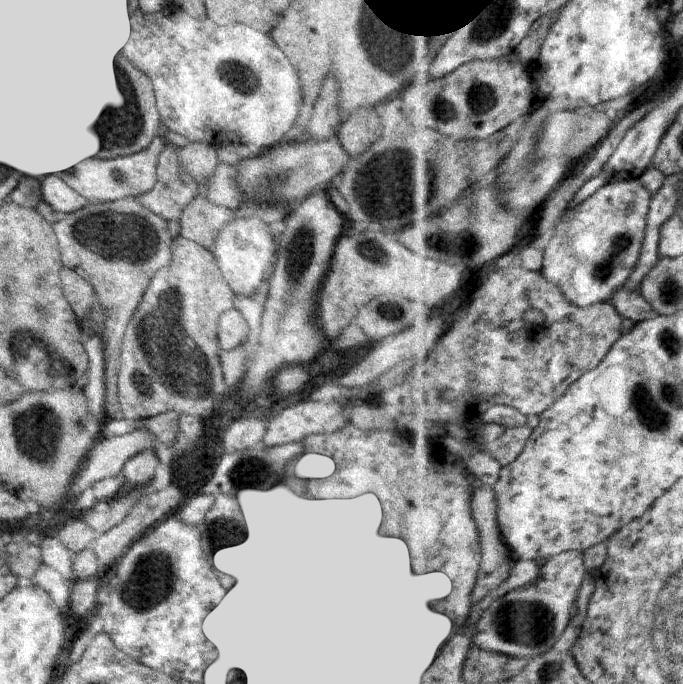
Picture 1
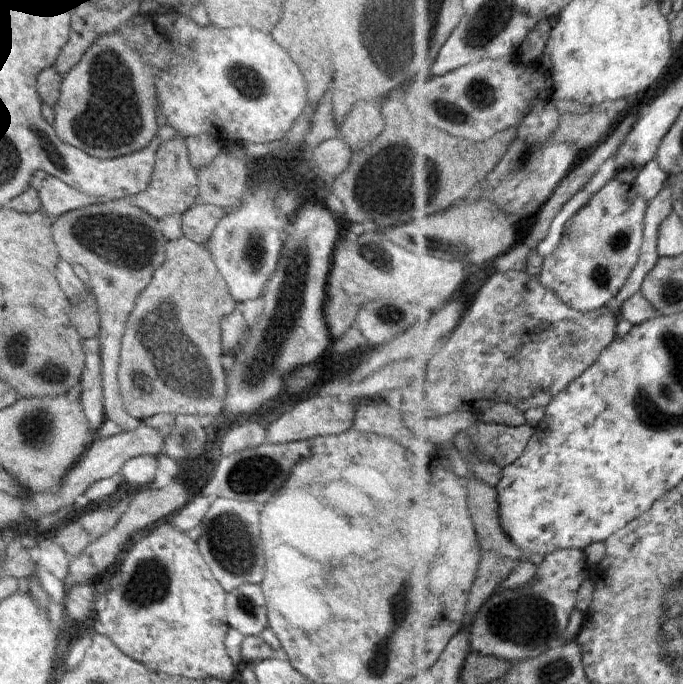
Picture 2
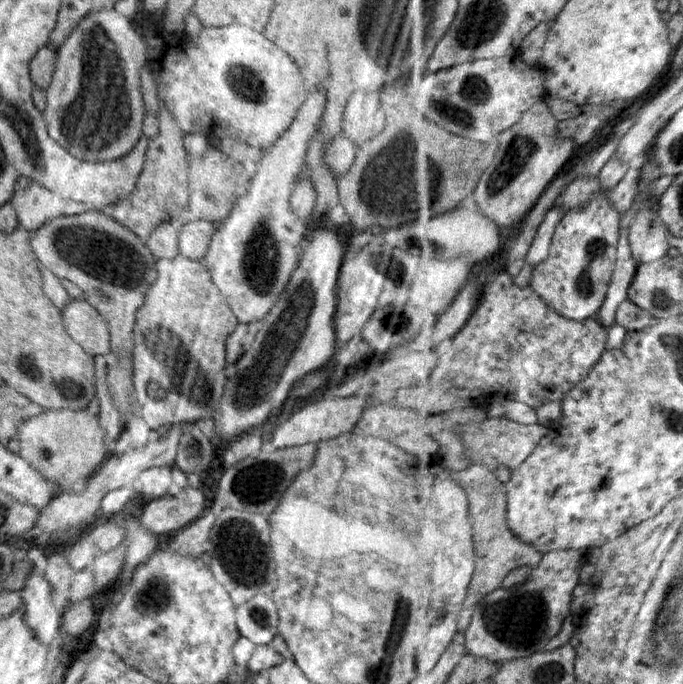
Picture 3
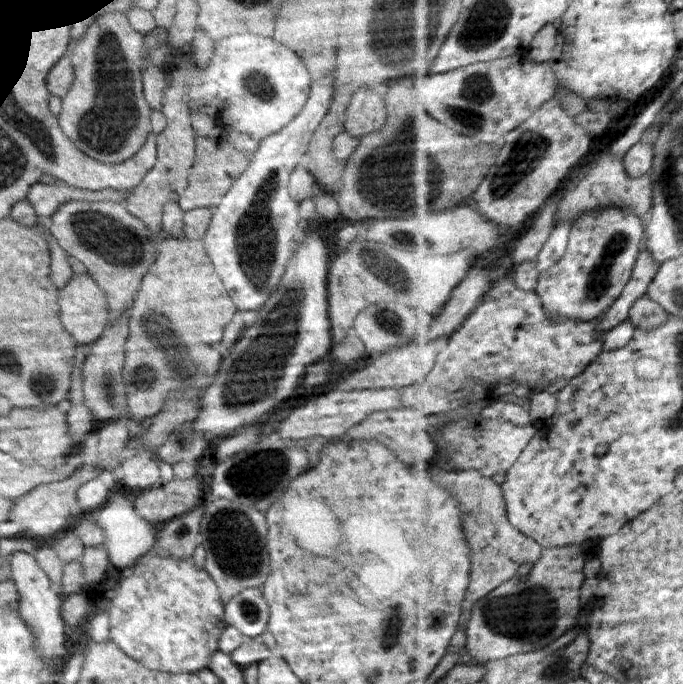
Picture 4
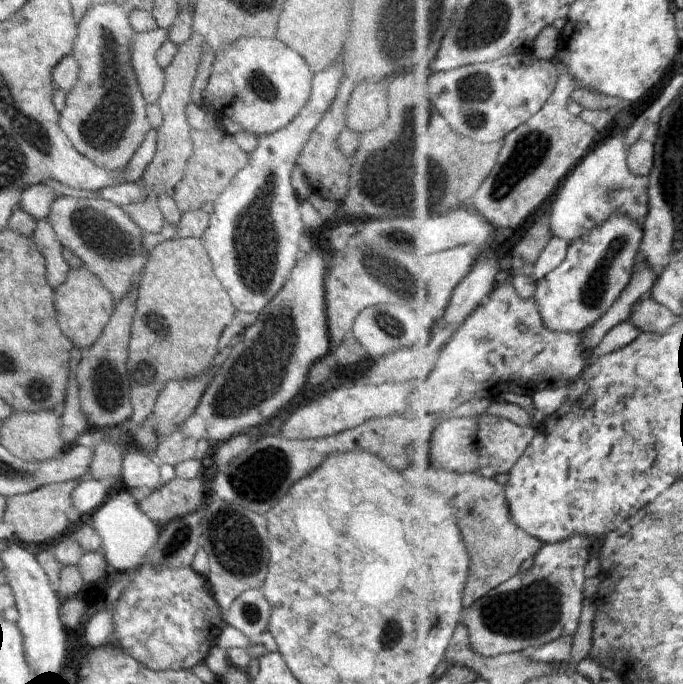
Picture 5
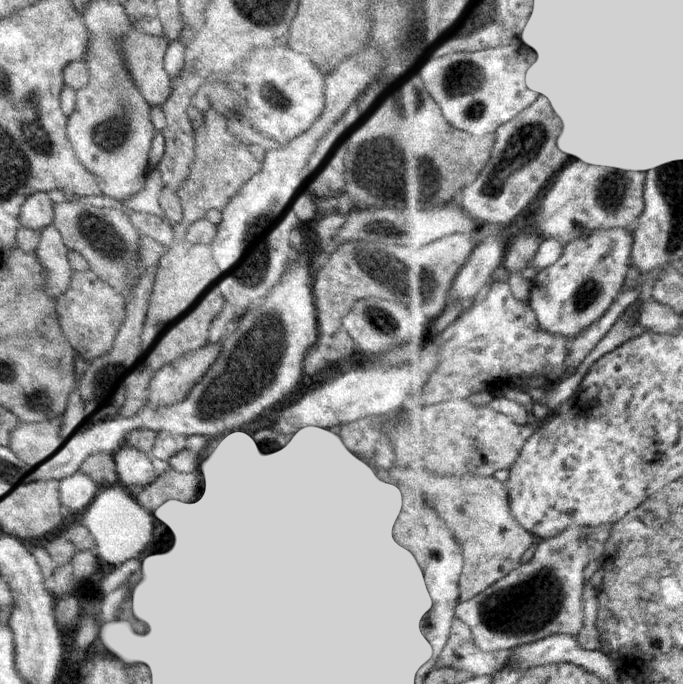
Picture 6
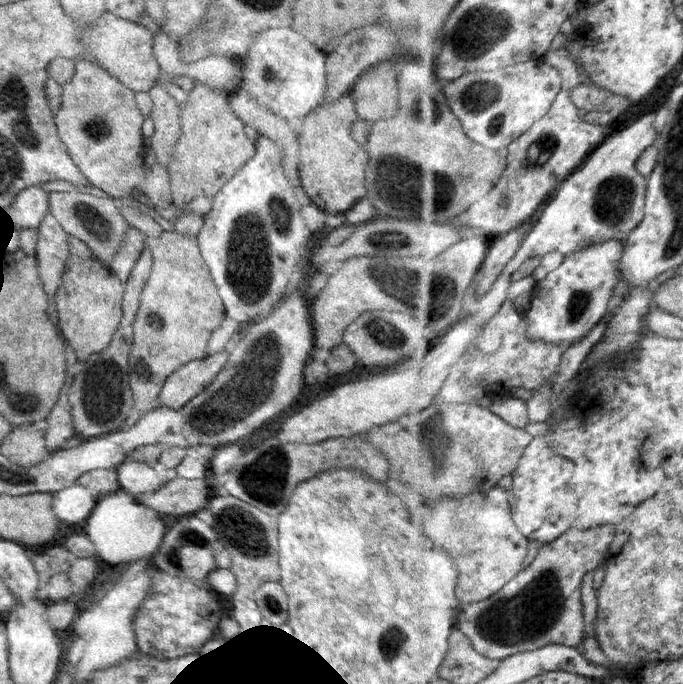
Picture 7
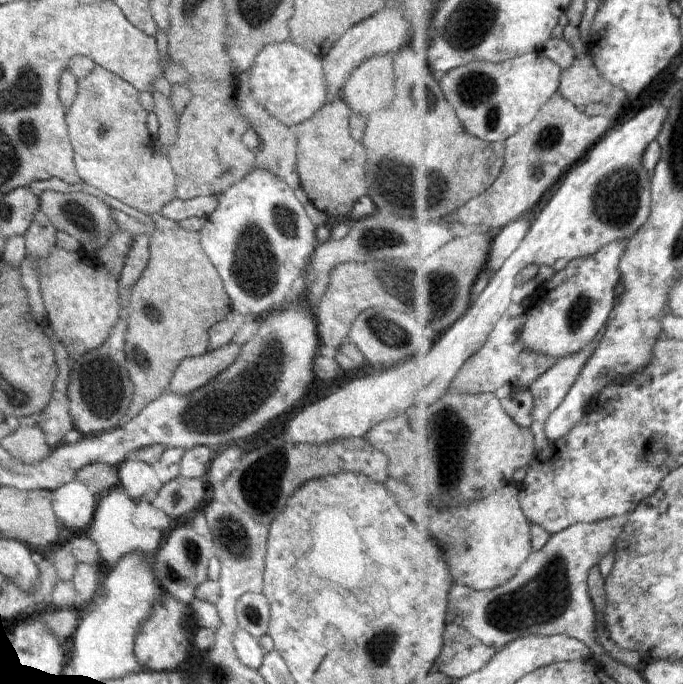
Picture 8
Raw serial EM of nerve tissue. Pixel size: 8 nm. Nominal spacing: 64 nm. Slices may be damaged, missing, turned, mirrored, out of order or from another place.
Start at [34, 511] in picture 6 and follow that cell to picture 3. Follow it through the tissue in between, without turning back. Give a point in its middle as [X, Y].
[64, 512]

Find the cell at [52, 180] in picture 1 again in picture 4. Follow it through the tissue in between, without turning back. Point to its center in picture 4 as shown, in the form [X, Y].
[46, 200]

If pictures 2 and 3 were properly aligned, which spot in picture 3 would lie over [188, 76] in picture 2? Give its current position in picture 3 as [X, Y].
[179, 69]

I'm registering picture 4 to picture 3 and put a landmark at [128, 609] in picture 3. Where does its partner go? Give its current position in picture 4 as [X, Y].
[123, 597]

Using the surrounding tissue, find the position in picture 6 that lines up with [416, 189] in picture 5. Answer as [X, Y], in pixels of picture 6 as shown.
[407, 180]

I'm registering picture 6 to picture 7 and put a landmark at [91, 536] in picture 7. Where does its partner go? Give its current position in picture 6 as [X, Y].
[89, 530]

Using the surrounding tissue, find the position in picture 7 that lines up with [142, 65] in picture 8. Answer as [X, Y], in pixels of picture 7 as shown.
[134, 61]

